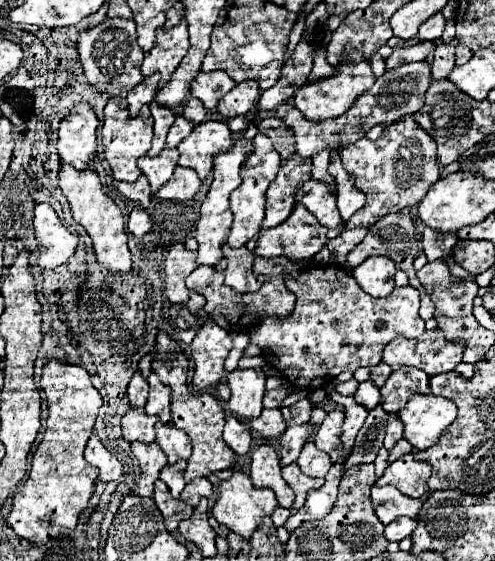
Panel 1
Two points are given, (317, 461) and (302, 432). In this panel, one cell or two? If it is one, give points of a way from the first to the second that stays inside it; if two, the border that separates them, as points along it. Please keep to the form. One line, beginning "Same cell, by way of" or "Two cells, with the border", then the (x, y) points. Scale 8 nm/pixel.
Two cells, with the border (296, 463), (297, 458), (299, 458), (301, 450), (303, 449), (303, 446), (312, 439)

